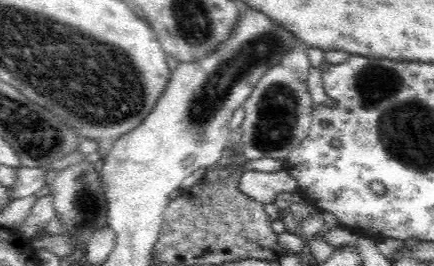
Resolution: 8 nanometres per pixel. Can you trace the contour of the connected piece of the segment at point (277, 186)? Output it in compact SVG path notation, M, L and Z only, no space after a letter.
M286 168L273 173L245 171L239 179L238 186L241 192L245 192L261 204L273 203L279 192L297 191L297 181Z

